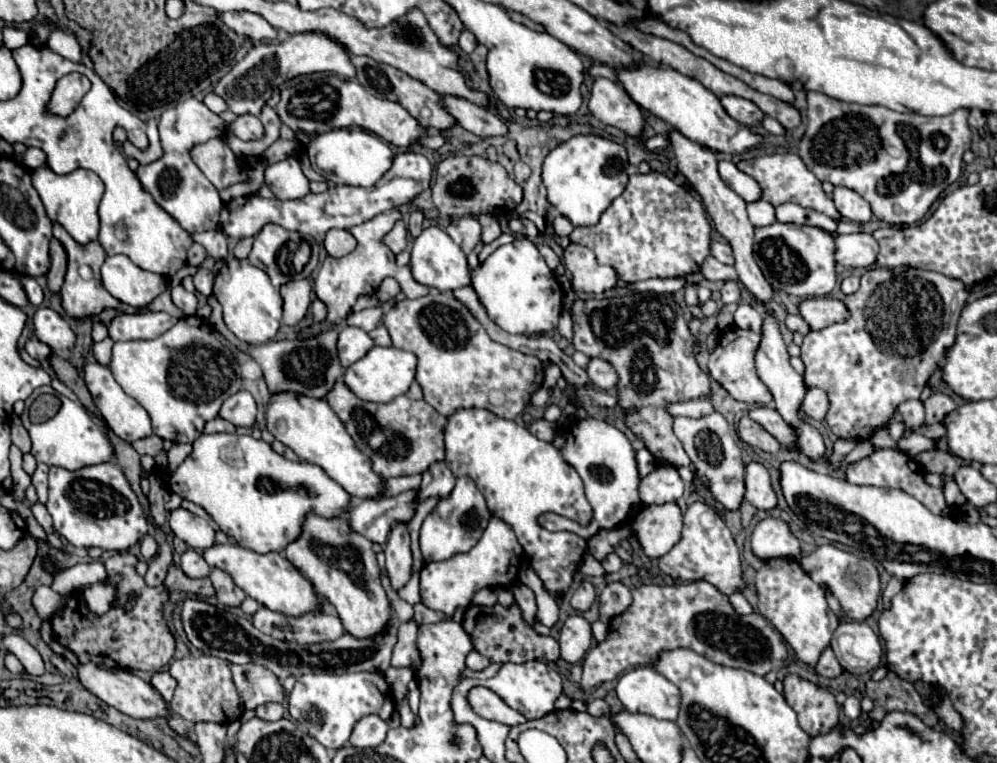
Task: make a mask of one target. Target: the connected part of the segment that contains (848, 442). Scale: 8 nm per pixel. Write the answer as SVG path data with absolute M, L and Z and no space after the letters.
M837 439L837 441L835 441L835 445L833 445L833 455L831 455L833 465L837 467L837 465L839 465L839 461L841 461L849 451L853 451L853 449L855 449L855 445L857 445L857 441L855 441L855 439Z

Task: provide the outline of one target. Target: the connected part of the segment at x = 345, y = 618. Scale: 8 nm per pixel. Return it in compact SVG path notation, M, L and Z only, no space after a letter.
M307 513L301 535L287 545L285 555L337 609L345 631L359 637L383 631L383 623L391 619L391 607L379 581L379 567L373 543L367 537L355 533L345 517L327 519L315 513Z

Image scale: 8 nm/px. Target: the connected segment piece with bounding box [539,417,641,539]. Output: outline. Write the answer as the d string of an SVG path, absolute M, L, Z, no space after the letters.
M591 417L577 419L577 421L569 423L567 427L561 427L557 431L557 435L567 439L567 445L561 449L563 459L567 459L567 463L571 463L577 469L577 473L581 475L581 479L585 483L587 501L593 507L593 519L589 521L589 525L579 525L577 521L571 521L567 517L561 517L555 513L545 513L539 517L539 525L549 531L571 531L583 539L589 539L595 533L599 533L601 529L615 529L617 525L627 523L633 513L631 509L641 505L641 499L639 499L641 477L639 477L635 449L631 445L631 441L615 425L597 421Z

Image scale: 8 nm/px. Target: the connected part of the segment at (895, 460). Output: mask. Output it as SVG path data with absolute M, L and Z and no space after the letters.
M877 449L869 457L863 457L861 461L851 463L847 467L847 481L853 483L853 485L875 485L875 487L901 489L901 491L909 493L911 497L915 497L917 501L921 501L931 513L939 513L939 515L949 515L951 513L951 509L947 507L947 503L943 499L943 489L927 485L915 461L913 461L913 471L911 471L909 457L905 453L901 453L899 449Z

